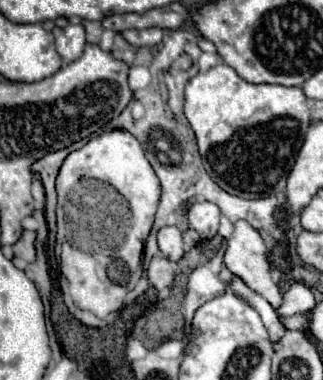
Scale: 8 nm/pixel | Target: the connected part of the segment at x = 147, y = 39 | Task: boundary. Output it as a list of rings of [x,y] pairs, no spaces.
[[[146,28],[146,30],[126,30],[122,36],[134,44],[134,46],[158,46],[162,42],[162,30],[160,28]]]

